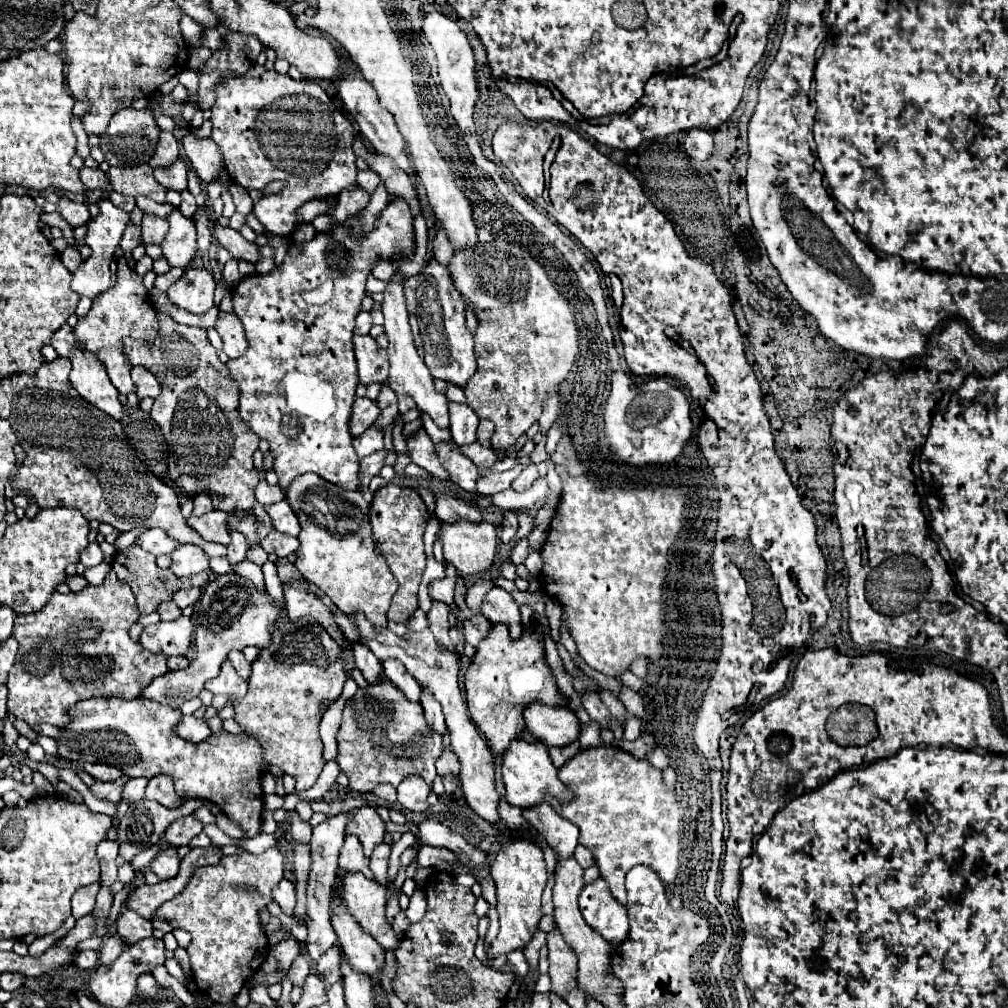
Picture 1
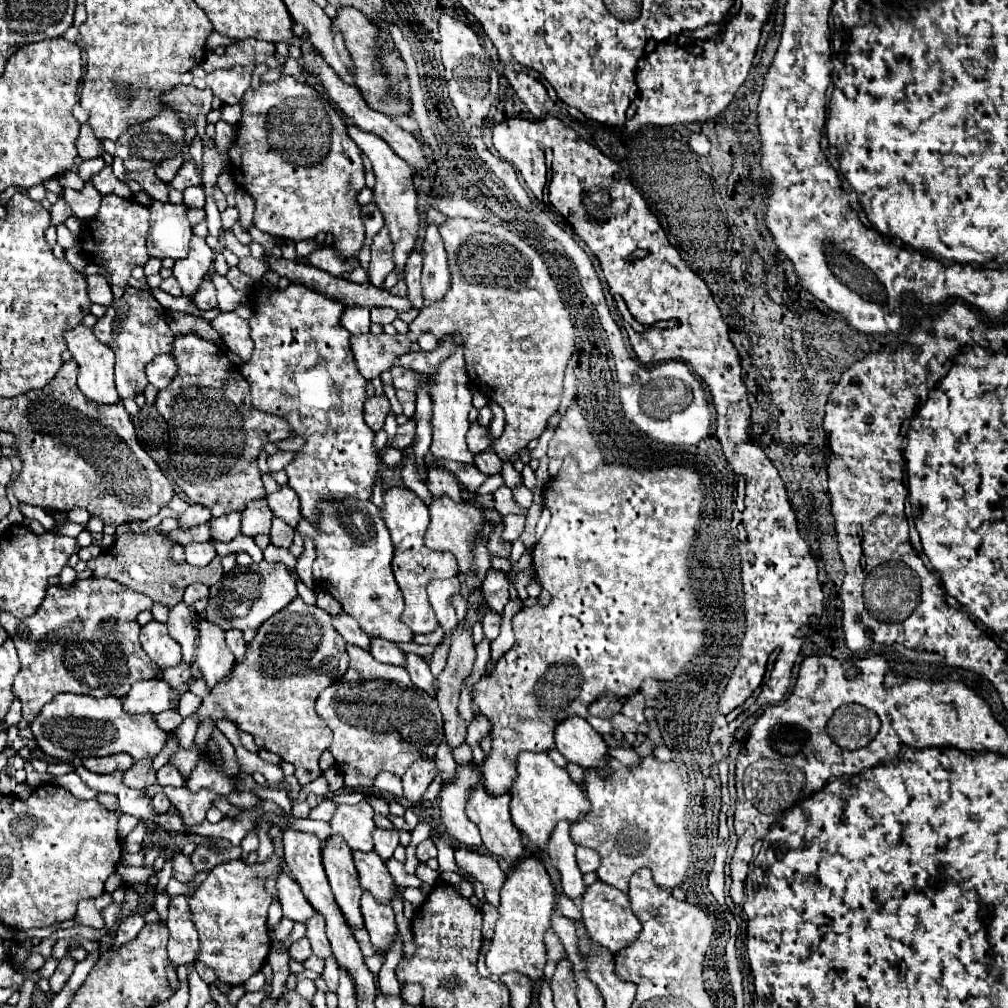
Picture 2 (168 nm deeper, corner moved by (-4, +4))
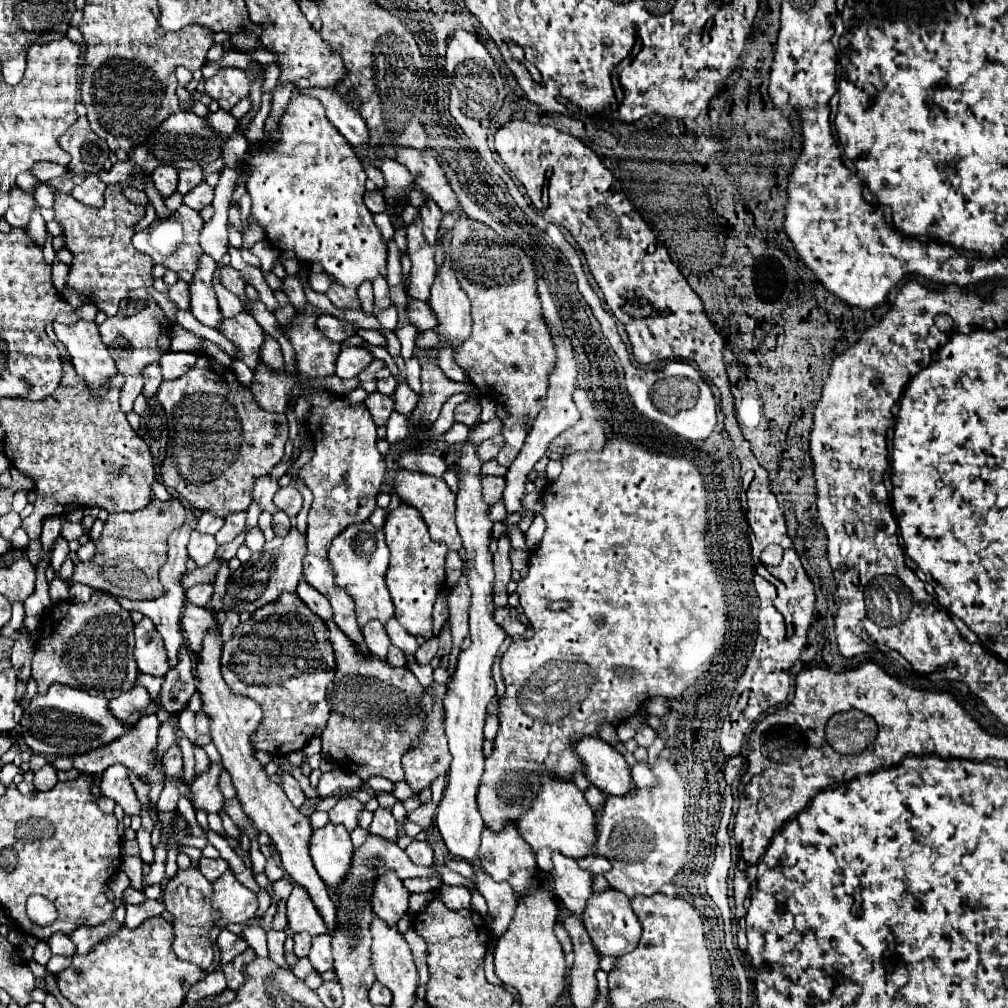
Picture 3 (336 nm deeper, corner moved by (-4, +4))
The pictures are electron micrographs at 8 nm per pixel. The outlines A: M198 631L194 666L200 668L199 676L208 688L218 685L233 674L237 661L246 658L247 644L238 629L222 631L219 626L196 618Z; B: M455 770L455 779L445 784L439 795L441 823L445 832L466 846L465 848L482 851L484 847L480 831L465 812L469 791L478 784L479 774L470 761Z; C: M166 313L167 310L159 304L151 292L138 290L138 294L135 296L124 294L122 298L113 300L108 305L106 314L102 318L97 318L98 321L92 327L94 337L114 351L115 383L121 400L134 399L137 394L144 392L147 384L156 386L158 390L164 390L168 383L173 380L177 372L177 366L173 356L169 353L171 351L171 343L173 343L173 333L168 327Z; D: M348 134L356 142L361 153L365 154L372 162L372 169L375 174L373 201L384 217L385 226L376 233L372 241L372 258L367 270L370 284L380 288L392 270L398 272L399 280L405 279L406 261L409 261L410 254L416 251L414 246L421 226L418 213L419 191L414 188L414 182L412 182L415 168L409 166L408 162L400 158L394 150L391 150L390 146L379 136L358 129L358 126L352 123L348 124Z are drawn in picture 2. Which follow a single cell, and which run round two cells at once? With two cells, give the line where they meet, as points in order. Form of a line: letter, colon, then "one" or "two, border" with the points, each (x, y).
A: two, border (225, 631), (224, 641), (236, 661)
B: one
C: two, border (168, 353), (154, 357), (144, 367), (146, 379), (149, 383)
D: two, border (385, 225), (392, 243), (394, 269)

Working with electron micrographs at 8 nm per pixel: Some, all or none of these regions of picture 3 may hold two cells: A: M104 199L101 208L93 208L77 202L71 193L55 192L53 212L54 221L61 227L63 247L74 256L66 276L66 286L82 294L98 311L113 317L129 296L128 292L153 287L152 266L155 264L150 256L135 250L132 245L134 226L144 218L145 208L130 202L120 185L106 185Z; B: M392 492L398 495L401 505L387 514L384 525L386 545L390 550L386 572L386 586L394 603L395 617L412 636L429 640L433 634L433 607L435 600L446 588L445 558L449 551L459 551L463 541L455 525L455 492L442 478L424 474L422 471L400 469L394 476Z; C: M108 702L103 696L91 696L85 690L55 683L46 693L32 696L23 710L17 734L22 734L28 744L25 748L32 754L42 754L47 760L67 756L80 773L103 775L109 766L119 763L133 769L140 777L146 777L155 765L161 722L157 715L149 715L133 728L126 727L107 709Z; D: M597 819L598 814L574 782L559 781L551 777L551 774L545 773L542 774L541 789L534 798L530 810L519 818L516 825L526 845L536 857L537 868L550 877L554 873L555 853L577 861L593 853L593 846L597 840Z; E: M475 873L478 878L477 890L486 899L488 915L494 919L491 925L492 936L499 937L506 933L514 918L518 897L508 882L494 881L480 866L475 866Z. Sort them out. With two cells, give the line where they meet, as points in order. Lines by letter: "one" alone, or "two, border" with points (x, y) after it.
A: one
B: two, border (401, 505), (410, 505), (425, 523), (429, 535), (433, 539), (441, 541), (449, 550)
C: two, border (129, 728), (108, 743), (74, 755), (71, 758)
D: one
E: one

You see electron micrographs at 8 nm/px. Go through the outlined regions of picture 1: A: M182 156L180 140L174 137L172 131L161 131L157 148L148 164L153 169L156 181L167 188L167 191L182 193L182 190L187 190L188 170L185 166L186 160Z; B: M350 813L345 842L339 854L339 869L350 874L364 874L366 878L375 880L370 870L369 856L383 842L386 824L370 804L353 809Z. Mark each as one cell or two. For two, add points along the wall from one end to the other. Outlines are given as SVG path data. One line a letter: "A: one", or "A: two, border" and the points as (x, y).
A: two, border (181, 157), (179, 156), (168, 166), (153, 169)
B: two, border (346, 836), (353, 834), (359, 840), (363, 852), (368, 857)

